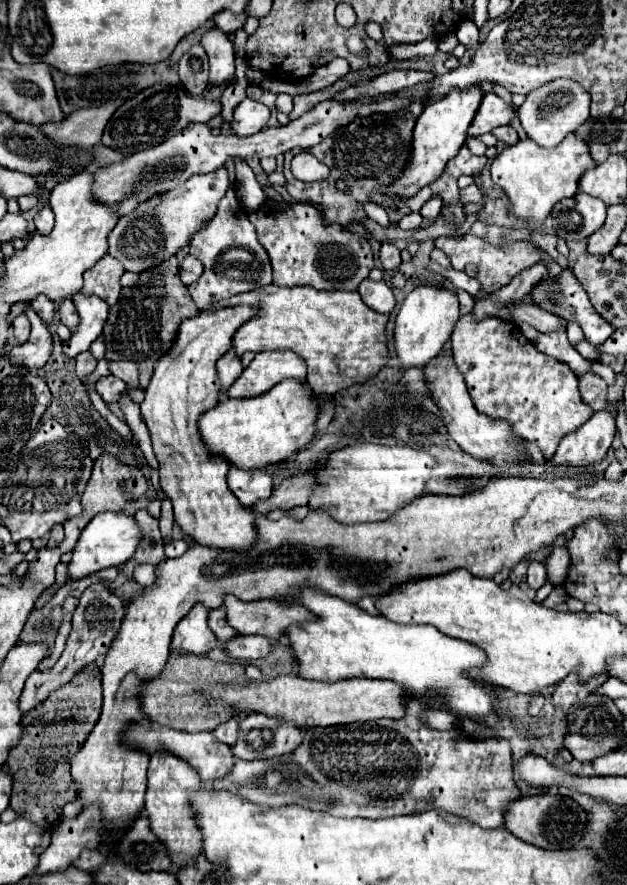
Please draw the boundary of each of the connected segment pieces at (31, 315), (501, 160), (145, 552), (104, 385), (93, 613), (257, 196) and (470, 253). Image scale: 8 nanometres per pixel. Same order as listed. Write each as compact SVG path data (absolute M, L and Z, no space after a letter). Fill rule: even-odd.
M29 304L25 306L25 316L31 322L31 336L25 344L11 348L11 360L29 370L39 370L51 358L53 338L49 328L43 324L43 320L37 316L37 312Z
M573 134L555 148L541 148L533 140L525 138L497 154L497 158L491 162L491 178L497 186L503 188L507 196L509 214L519 220L541 224L559 200L577 194L577 182L581 174L593 166L595 162L589 156L587 144Z
M137 510L135 520L141 526L143 540L141 540L141 546L137 548L133 558L121 566L121 572L128 577L133 577L133 572L137 565L153 564L153 566L157 566L165 558L161 534L159 534L159 520L149 516L147 510Z
M107 376L103 380L97 380L97 392L105 400L105 404L119 402L119 398L125 394L125 390L127 390L127 384L123 384L123 380L119 380L115 376Z
M93 584L89 586L83 594L81 594L81 600L79 600L79 606L73 614L73 630L67 638L67 644L65 644L65 650L61 654L61 658L55 662L53 668L49 670L35 670L27 682L25 682L25 688L23 688L23 694L21 694L21 702L19 702L19 710L23 714L31 712L33 708L37 708L47 696L51 690L57 690L57 686L63 686L67 684L77 672L81 672L85 666L89 666L91 662L97 662L101 660L107 650L111 648L111 642L115 640L119 628L121 628L121 618L125 614L125 608L123 608L123 600L113 596L111 590L105 586L105 584Z
M235 160L235 170L237 170L237 196L241 200L241 204L245 206L247 212L259 210L259 206L267 200L261 184L257 182L253 170L243 162L243 160Z
M459 234L459 236L441 236L435 240L435 246L453 260L455 270L465 270L469 264L475 264L475 268L477 268L475 278L479 280L483 292L495 292L495 290L507 286L519 272L523 272L539 262L539 252L533 242L513 242L513 244L493 246L473 234Z

